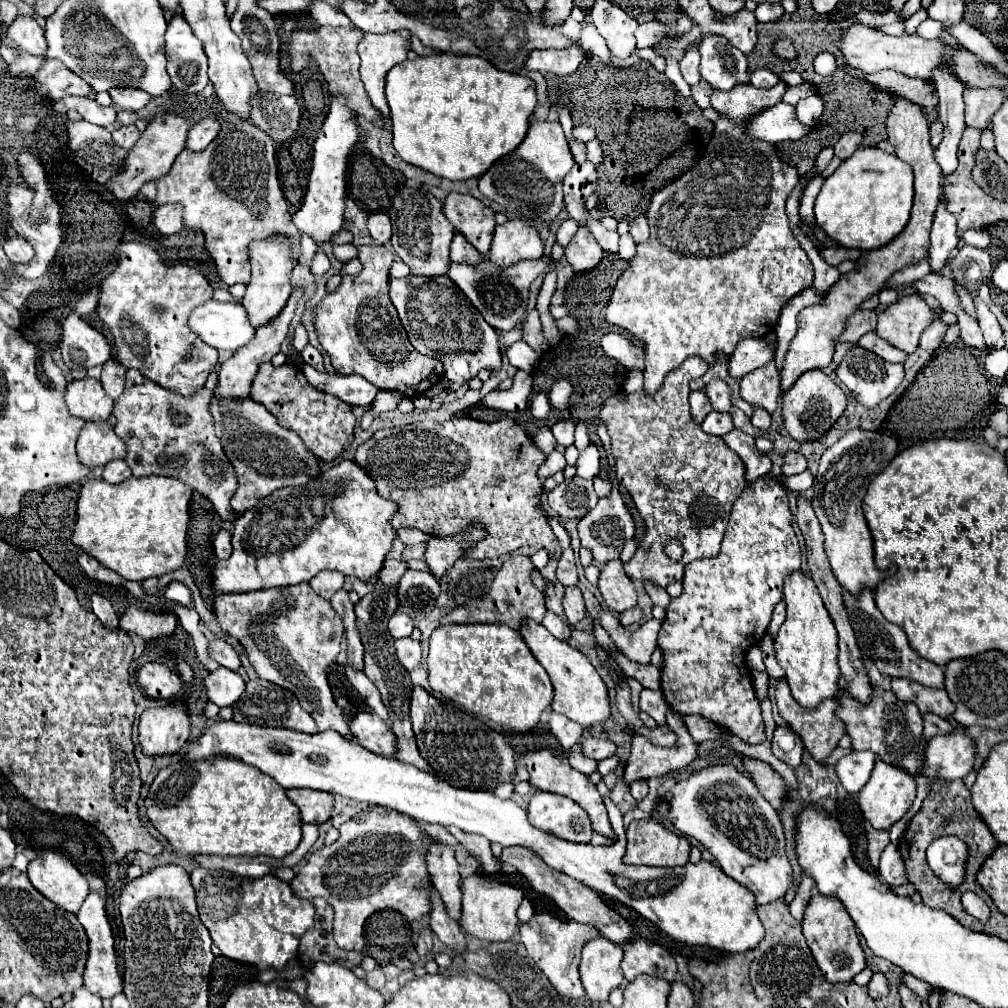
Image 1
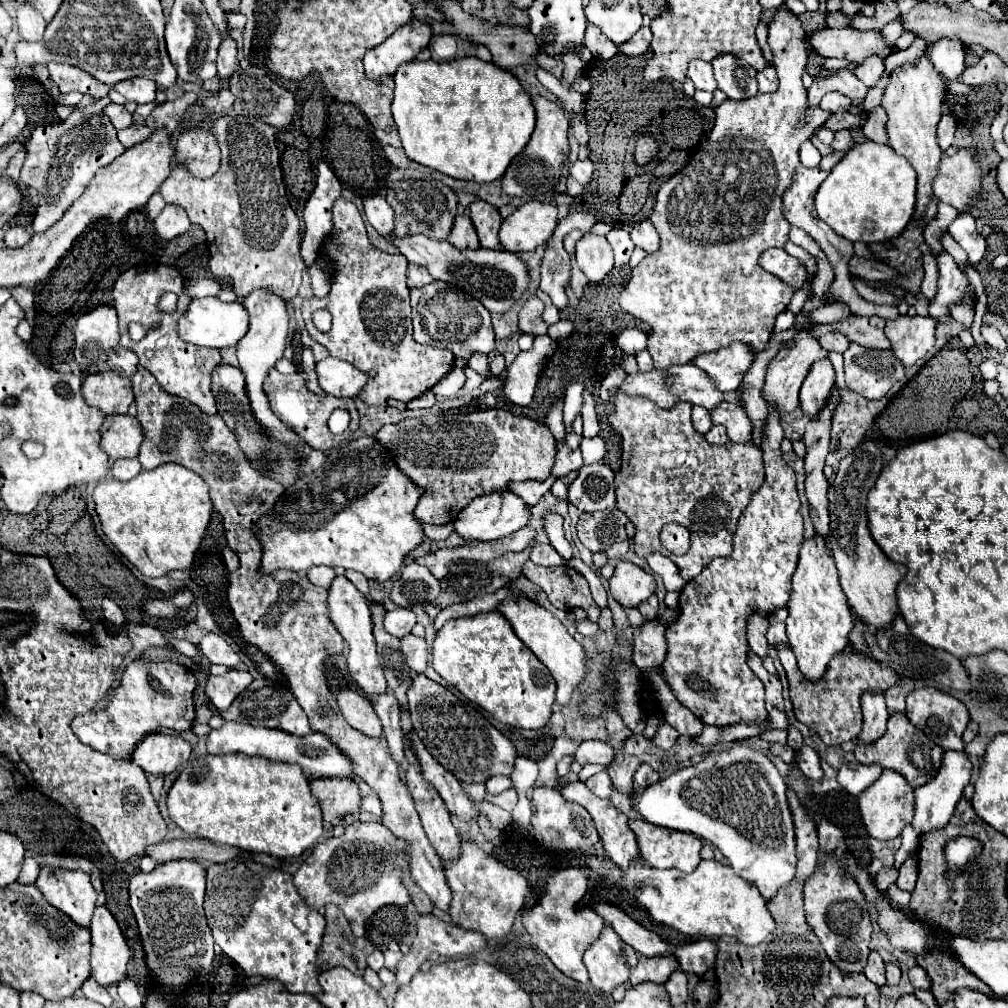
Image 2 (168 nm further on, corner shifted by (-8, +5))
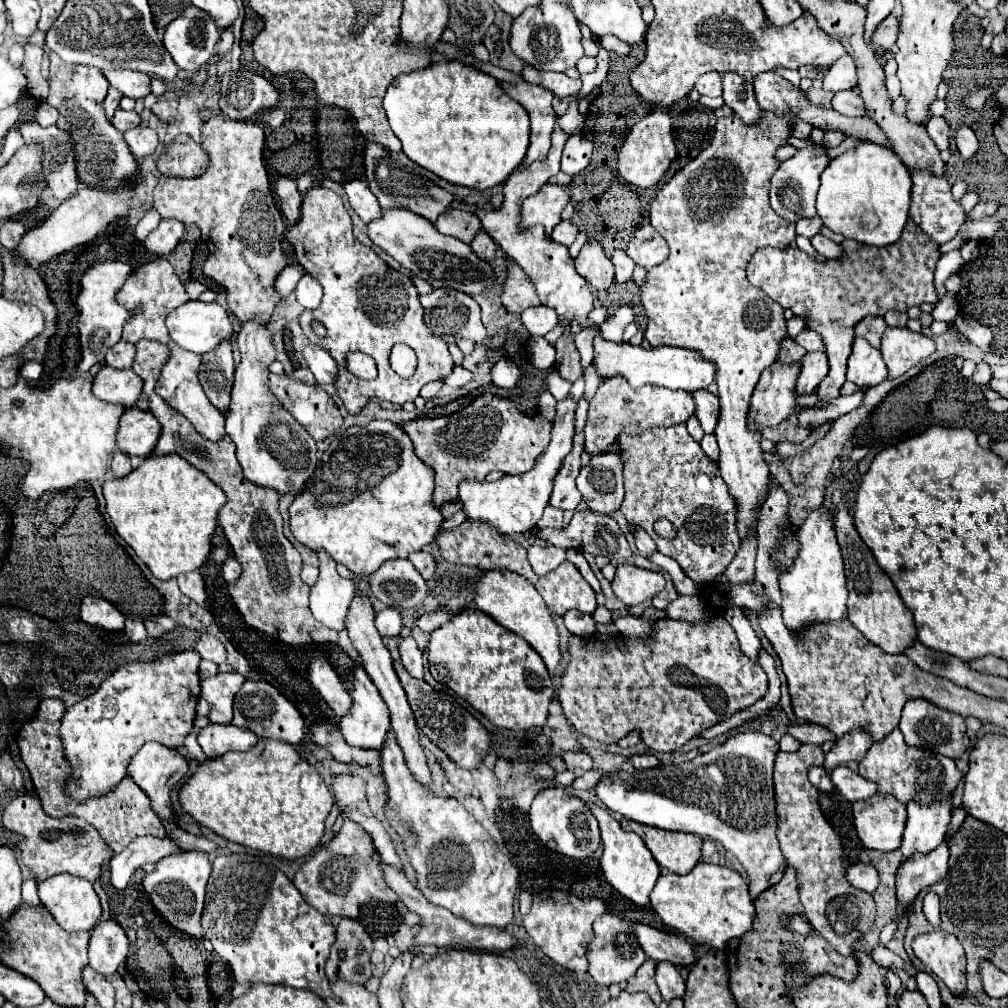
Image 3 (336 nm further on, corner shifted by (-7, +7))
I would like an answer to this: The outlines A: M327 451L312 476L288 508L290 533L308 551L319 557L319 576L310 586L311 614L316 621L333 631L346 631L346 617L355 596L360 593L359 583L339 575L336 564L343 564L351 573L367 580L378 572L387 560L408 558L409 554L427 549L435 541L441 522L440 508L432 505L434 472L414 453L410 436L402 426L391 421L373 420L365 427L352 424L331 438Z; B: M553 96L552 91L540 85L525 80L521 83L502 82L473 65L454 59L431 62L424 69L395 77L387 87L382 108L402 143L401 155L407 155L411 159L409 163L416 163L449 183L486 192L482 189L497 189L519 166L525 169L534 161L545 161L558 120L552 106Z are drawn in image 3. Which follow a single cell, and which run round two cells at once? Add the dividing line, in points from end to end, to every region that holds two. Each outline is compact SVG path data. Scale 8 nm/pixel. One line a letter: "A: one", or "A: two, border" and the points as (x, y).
A: two, border (315, 554), (321, 549), (336, 563)
B: two, border (502, 82), (500, 86), (524, 109), (529, 118), (529, 141), (521, 165)

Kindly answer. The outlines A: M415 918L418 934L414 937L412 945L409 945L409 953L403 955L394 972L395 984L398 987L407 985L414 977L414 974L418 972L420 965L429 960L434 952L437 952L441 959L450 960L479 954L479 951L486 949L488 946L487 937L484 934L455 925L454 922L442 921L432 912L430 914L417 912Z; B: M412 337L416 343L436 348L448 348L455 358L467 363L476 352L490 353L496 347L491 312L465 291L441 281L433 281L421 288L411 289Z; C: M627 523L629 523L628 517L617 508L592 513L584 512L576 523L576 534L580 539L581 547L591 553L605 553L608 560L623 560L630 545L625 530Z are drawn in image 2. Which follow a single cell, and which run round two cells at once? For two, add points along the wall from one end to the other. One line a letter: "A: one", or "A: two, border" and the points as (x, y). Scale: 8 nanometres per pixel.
A: one
B: one
C: one

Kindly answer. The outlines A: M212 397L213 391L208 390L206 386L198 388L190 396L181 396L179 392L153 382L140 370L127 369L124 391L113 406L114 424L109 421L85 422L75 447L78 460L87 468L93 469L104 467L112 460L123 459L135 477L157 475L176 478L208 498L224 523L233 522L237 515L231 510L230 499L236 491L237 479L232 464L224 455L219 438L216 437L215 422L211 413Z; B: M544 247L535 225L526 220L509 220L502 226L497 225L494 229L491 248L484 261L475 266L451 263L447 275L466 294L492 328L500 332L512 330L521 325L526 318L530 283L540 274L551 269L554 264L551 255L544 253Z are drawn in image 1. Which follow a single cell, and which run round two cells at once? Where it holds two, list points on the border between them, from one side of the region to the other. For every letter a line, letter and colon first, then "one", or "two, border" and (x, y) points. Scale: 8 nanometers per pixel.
A: two, border (113, 424), (113, 432), (123, 442), (125, 447), (123, 459)
B: two, border (543, 252), (539, 257), (522, 259), (507, 267), (499, 267), (486, 258)

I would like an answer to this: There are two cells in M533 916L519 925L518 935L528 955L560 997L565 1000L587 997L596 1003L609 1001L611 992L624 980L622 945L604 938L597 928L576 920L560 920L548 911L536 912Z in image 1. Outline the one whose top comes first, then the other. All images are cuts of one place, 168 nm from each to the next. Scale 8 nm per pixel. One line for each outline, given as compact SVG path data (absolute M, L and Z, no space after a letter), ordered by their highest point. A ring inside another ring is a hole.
M548 911L536 912L531 920L519 925L518 935L540 971L546 975L554 990L567 1000L579 1000L586 997L579 975L581 951L587 942L600 936L597 928L576 922L576 920L560 920Z
M602 935L583 946L579 975L588 999L596 1003L609 1001L611 992L624 980L622 959L622 945Z

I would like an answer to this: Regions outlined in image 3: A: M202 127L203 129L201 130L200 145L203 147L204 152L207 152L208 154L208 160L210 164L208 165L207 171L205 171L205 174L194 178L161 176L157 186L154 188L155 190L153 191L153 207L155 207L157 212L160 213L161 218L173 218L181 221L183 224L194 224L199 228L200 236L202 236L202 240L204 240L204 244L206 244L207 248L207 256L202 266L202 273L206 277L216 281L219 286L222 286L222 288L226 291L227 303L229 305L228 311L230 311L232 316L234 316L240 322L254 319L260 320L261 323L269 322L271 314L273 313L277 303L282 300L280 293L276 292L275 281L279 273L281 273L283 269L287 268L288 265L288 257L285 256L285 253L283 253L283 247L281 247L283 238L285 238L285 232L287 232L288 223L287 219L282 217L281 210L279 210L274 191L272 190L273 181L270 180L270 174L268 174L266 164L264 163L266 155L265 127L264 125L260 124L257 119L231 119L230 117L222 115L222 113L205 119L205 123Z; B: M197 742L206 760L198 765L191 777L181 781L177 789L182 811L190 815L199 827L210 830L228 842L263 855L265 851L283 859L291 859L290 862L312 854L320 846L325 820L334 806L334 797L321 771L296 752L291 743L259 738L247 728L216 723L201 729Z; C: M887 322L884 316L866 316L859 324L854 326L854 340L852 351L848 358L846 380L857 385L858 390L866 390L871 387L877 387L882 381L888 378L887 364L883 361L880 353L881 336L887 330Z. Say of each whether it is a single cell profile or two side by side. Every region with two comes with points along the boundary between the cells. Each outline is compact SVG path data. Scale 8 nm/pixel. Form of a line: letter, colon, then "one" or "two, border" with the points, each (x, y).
A: one
B: two, border (260, 738), (249, 749), (243, 751), (233, 750), (217, 757), (206, 758)
C: two, border (854, 336), (862, 336), (871, 345), (878, 347)

